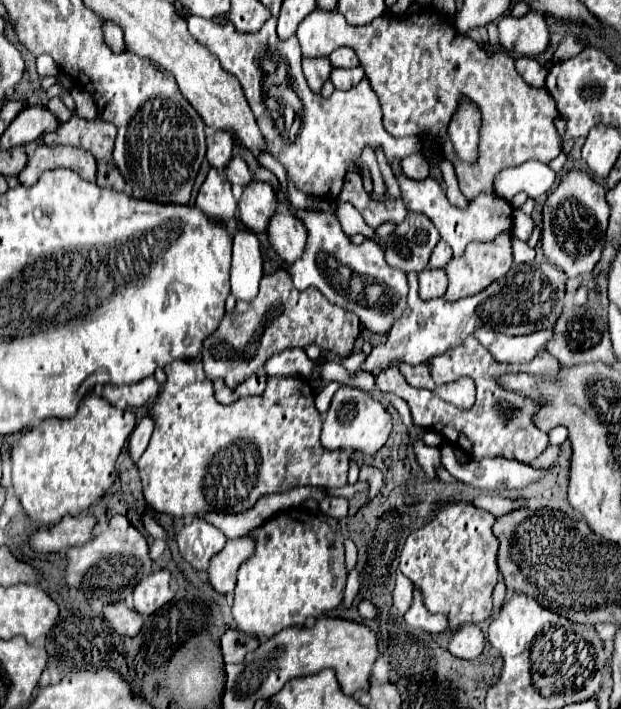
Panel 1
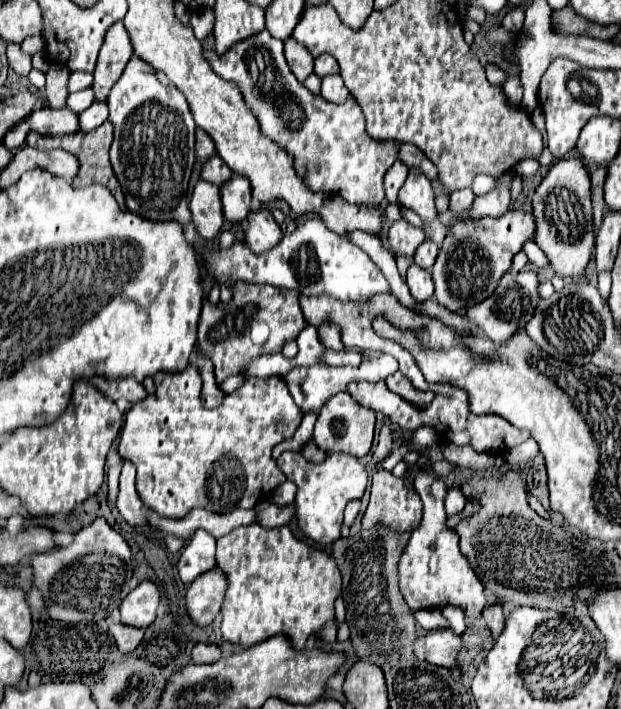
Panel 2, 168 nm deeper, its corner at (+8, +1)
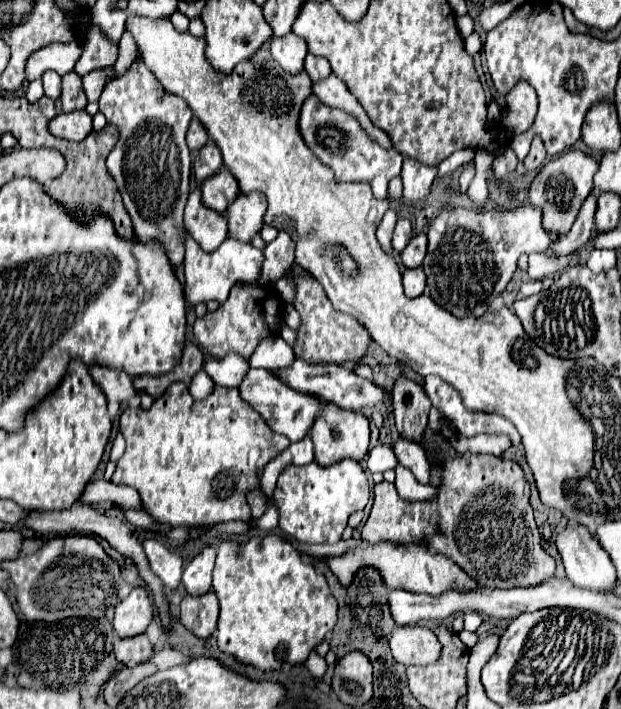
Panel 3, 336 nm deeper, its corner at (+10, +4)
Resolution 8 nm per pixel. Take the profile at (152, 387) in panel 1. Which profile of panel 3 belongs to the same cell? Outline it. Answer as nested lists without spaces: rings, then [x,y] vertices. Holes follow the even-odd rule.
[[[92,365],[90,375],[100,385],[100,389],[106,393],[108,413],[112,418],[120,413],[121,404],[124,401],[130,401],[136,397],[136,389],[134,389],[132,379],[120,369]]]

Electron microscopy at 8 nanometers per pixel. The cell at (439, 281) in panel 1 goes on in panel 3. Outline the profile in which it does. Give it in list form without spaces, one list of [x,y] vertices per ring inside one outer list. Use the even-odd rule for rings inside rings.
[[[418,267],[418,269],[406,269],[404,275],[402,275],[402,281],[404,281],[404,293],[406,293],[406,297],[418,297],[418,295],[424,293],[426,275],[424,275],[422,267]]]

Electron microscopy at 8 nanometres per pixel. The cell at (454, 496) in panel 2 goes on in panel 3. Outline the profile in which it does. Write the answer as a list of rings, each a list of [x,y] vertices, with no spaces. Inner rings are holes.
[[[396,465],[396,489],[398,495],[406,501],[432,501],[438,497],[438,487],[432,485],[422,485],[416,481],[412,471],[408,471],[404,465]]]

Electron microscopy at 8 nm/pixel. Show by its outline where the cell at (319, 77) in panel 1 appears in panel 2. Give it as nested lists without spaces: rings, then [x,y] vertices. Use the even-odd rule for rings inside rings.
[[[286,38],[284,42],[284,56],[286,62],[292,70],[292,74],[298,78],[298,82],[304,82],[308,78],[308,74],[314,70],[314,58],[312,54],[298,42],[294,42],[294,38]]]

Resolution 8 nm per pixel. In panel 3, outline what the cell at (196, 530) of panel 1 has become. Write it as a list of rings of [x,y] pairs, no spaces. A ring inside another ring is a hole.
[[[208,545],[184,565],[182,585],[190,595],[202,595],[212,589],[214,557],[216,557],[216,549]]]

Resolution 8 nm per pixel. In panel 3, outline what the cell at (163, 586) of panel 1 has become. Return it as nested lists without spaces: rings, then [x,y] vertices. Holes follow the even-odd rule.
[[[142,587],[132,589],[132,593],[116,605],[112,625],[118,637],[134,637],[146,631],[154,617],[154,607],[148,591]]]

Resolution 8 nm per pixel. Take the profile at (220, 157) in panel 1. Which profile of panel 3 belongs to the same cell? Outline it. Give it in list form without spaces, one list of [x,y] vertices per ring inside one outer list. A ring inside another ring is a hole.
[[[192,119],[186,139],[188,139],[188,147],[192,151],[200,151],[208,143],[208,133],[206,133],[206,129],[202,127],[202,123],[198,119]]]

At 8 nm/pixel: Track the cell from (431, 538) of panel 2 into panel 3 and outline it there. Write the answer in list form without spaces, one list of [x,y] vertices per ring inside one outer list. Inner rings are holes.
[[[400,439],[394,445],[394,451],[396,451],[398,461],[404,467],[408,467],[420,483],[426,485],[430,481],[430,463],[428,463],[426,453],[424,453],[424,447],[420,443],[408,441],[408,439]]]

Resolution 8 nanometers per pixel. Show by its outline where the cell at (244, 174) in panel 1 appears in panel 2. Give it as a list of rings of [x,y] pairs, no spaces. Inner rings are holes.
[[[218,154],[210,156],[210,158],[204,162],[202,172],[200,172],[200,178],[202,178],[202,180],[206,180],[206,182],[210,182],[210,184],[216,184],[216,186],[222,186],[230,176],[232,176],[232,170],[226,166],[226,162],[224,162]]]

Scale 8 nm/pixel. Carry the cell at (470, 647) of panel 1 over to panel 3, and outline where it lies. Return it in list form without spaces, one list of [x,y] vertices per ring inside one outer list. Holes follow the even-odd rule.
[[[420,625],[396,627],[390,637],[390,649],[394,659],[404,665],[432,665],[442,653],[436,633]]]

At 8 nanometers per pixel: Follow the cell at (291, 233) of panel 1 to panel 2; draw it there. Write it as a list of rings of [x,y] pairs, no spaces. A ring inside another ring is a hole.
[[[252,210],[242,228],[244,228],[244,242],[254,254],[262,254],[274,248],[282,238],[282,230],[276,224],[270,210]]]

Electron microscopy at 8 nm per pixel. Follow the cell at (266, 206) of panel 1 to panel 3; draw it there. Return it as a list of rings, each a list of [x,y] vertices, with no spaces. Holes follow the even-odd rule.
[[[222,167],[222,171],[218,171],[216,175],[208,177],[202,183],[202,201],[206,207],[224,213],[228,209],[228,205],[240,195],[240,187],[236,183],[236,177],[232,173],[228,173],[226,167]]]

